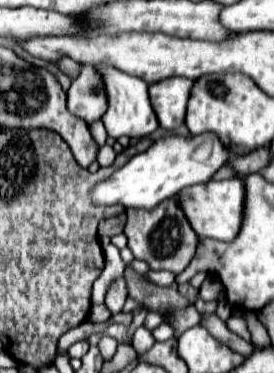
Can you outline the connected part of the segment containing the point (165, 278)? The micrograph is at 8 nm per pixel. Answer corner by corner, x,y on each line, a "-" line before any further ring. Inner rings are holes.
148,270
144,274
144,278
148,278
152,284
156,282
156,286
170,286
170,284
174,284
174,274
172,272
154,272
154,270

